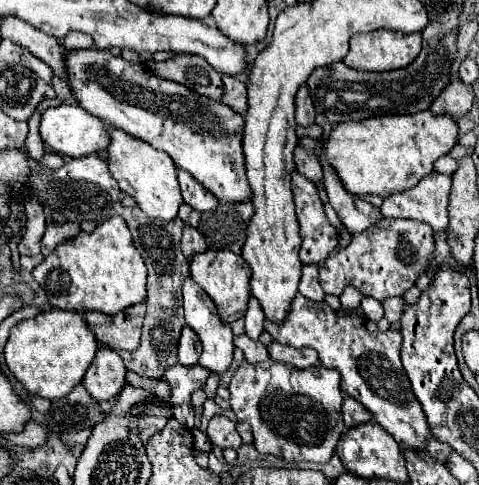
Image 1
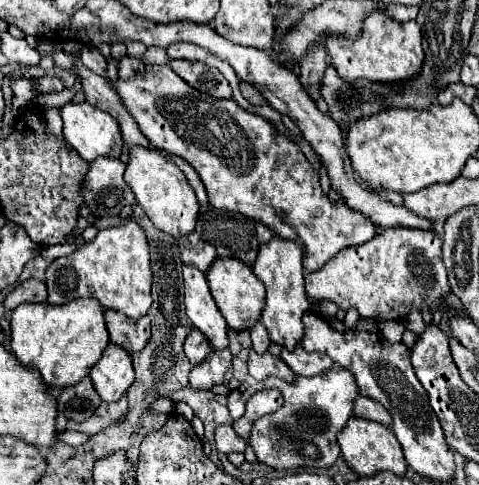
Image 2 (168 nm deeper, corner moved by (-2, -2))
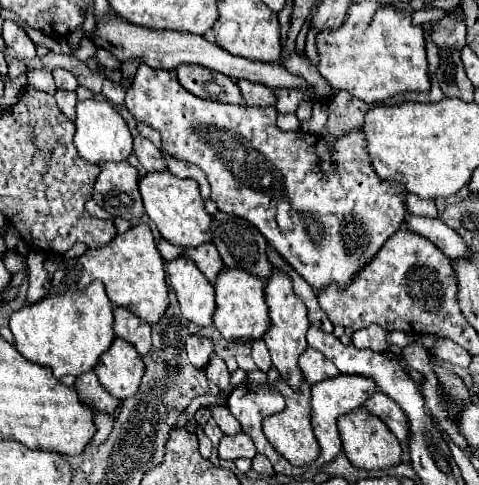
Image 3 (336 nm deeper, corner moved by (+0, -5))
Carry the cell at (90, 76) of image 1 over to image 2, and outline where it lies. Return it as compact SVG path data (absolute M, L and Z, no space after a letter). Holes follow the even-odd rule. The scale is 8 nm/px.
M122 57L118 61L118 81L114 89L122 95L122 101L126 101L126 109L134 115L138 127L156 149L186 159L198 171L212 207L242 213L258 223L264 223L282 239L296 241L304 251L302 265L306 271L312 273L322 269L324 263L330 261L338 251L362 245L374 239L374 235L378 233L378 227L372 219L368 219L360 211L354 211L342 199L330 201L328 195L324 195L318 173L312 169L312 165L292 139L282 135L264 117L244 111L236 101L216 99L200 93L186 81L182 81L182 77L178 77L168 65L144 65L142 61L132 57Z

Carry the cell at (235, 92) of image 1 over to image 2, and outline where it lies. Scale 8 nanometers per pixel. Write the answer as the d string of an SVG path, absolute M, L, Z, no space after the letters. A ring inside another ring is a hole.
M240 81L240 91L252 105L266 105L266 99L262 97L262 93L254 85L250 85L246 81Z

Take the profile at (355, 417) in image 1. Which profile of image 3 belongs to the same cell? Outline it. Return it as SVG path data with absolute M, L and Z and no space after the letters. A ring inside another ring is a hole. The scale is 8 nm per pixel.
M374 392L362 406L368 412L372 412L374 416L378 416L394 432L394 436L400 442L406 442L406 438L408 438L408 422L406 422L404 412L396 406L394 400L390 400L382 392Z

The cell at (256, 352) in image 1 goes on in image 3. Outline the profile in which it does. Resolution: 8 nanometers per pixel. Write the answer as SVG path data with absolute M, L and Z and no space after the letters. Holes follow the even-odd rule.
M282 378L270 382L270 388L274 388L276 392L280 392L286 400L286 408L280 414L274 414L270 420L262 422L264 428L264 436L268 438L268 442L272 442L272 446L294 466L306 466L312 464L318 454L320 454L320 444L316 442L314 434L312 434L312 426L310 426L310 386L306 382L300 384L300 390L292 390L288 386L288 382L284 382Z

